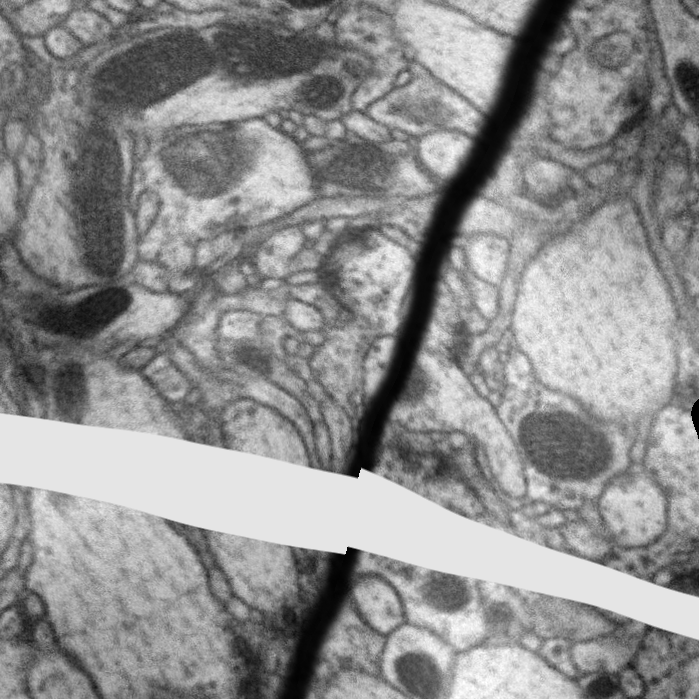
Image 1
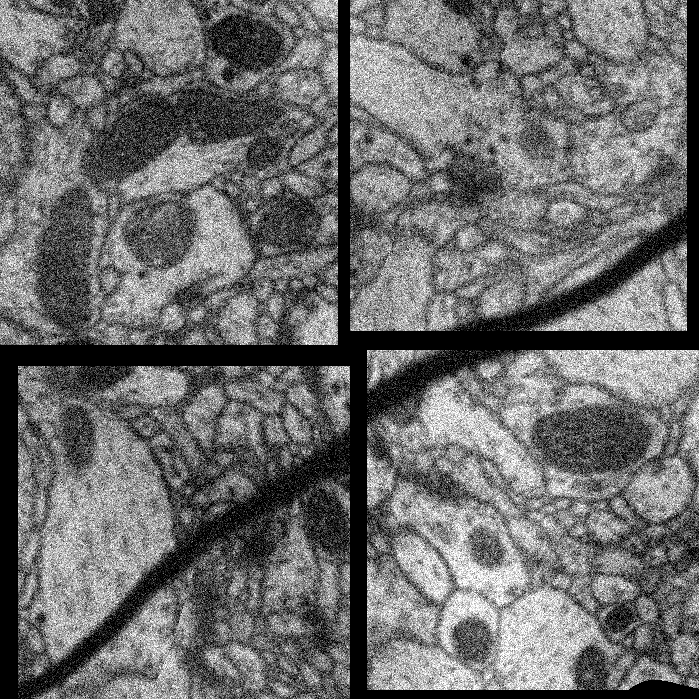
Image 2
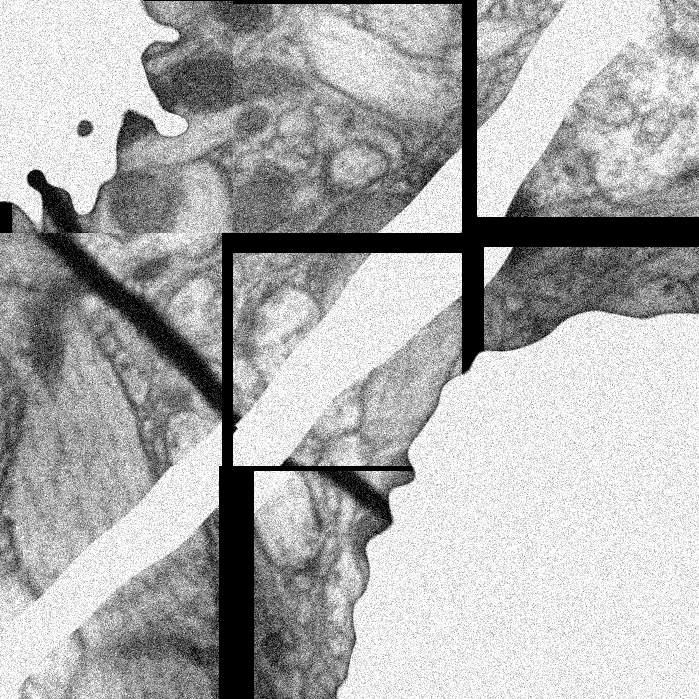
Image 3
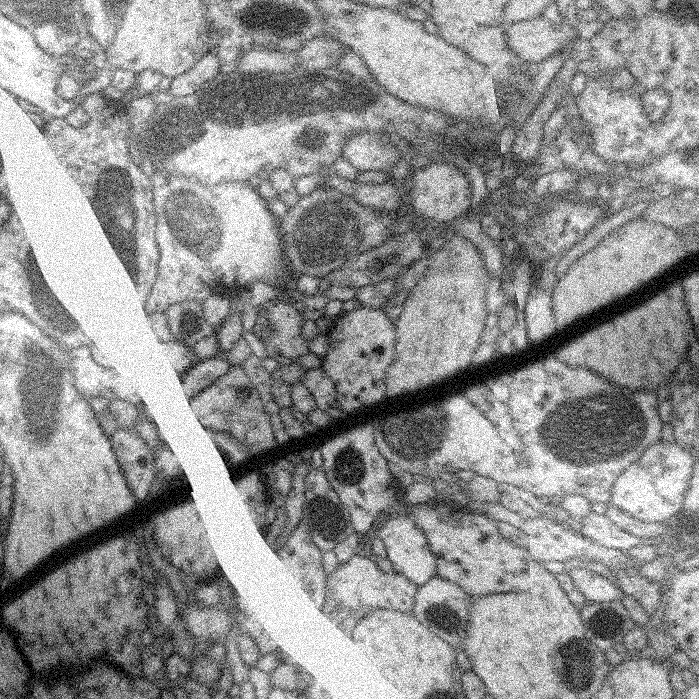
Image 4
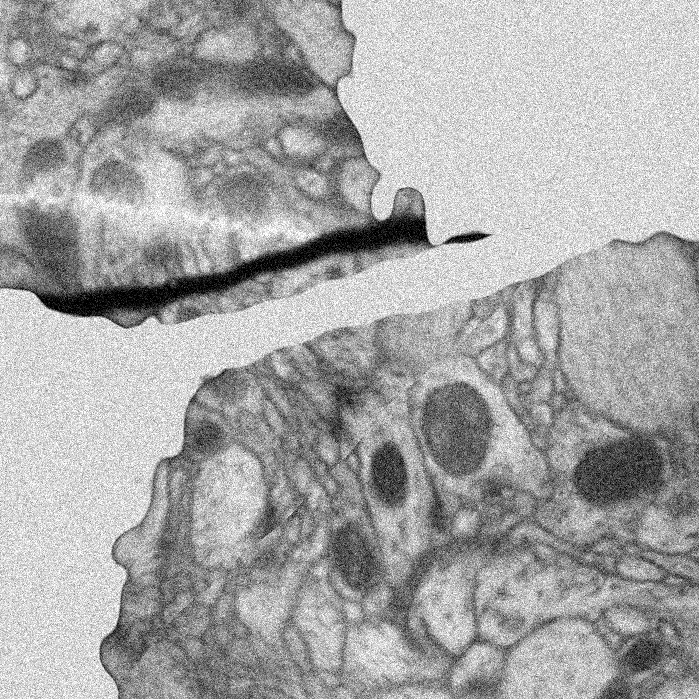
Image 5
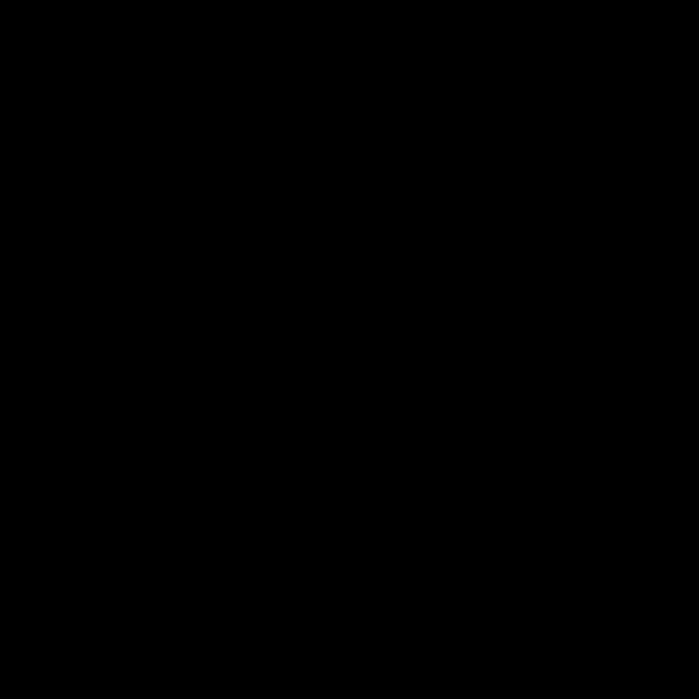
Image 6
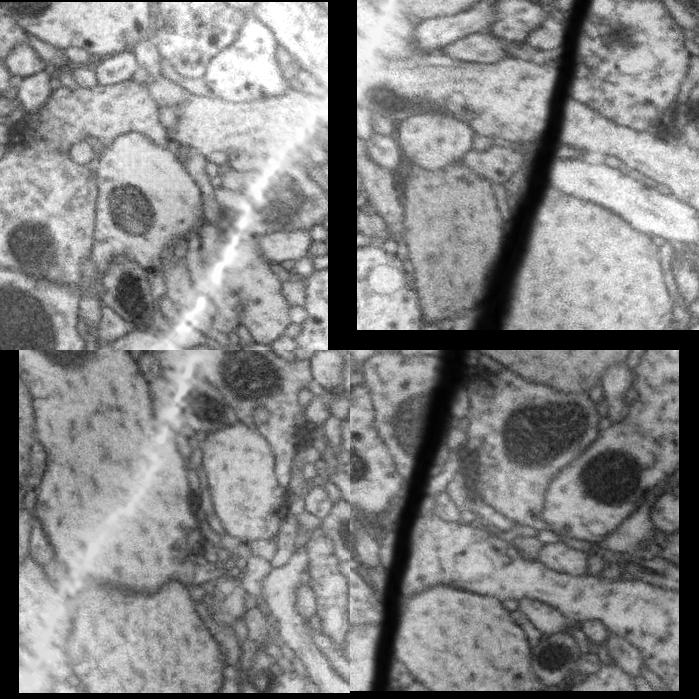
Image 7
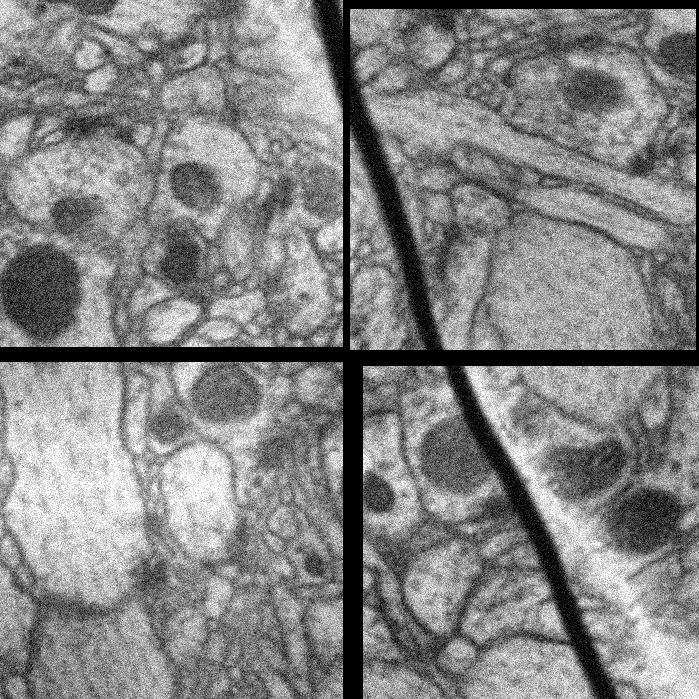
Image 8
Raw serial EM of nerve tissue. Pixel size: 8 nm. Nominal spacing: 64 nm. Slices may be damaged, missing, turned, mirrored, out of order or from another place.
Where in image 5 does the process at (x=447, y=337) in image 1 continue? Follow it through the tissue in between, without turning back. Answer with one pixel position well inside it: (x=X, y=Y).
(x=494, y=361)

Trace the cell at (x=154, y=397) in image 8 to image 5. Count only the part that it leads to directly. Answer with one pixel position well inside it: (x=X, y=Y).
(x=207, y=432)

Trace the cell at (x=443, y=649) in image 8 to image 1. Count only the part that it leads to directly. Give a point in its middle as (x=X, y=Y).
(x=417, y=662)

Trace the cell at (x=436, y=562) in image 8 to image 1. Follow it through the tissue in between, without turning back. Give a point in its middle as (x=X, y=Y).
(x=381, y=607)

